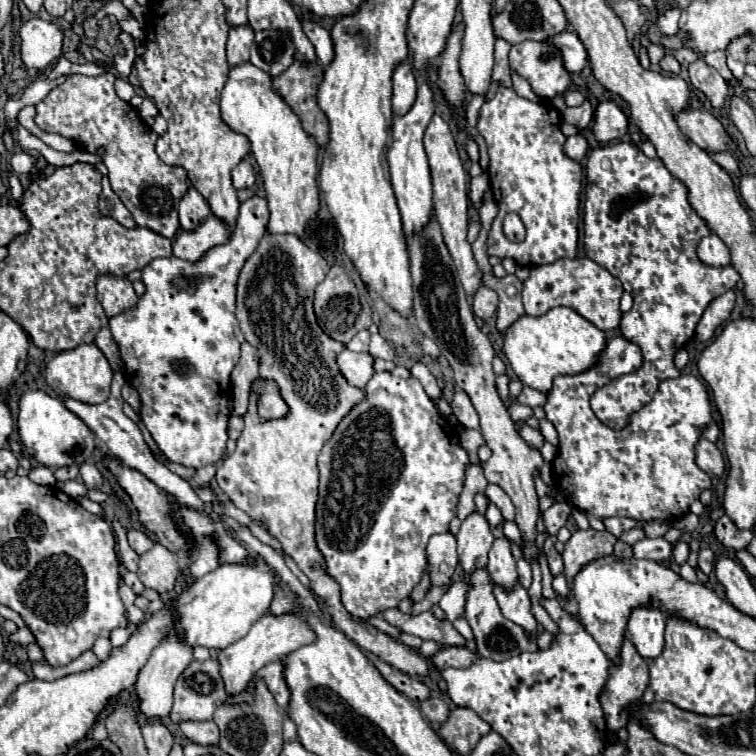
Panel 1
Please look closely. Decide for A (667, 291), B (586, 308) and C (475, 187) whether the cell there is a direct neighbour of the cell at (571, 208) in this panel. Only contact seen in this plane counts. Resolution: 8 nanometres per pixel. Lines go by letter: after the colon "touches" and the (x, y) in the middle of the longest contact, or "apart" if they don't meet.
A: touches (584, 176)
B: touches (552, 262)
C: touches (488, 179)

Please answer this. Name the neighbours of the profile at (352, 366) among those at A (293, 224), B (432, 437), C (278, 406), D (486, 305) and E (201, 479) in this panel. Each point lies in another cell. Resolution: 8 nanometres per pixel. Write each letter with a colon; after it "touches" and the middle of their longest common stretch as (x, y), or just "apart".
A: apart
B: touches (369, 379)
C: apart
D: apart
E: apart

